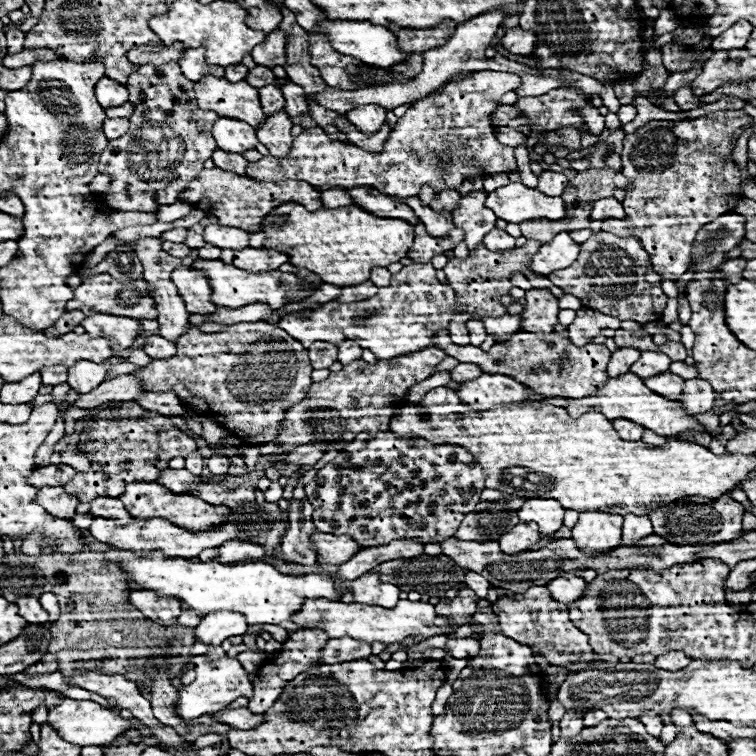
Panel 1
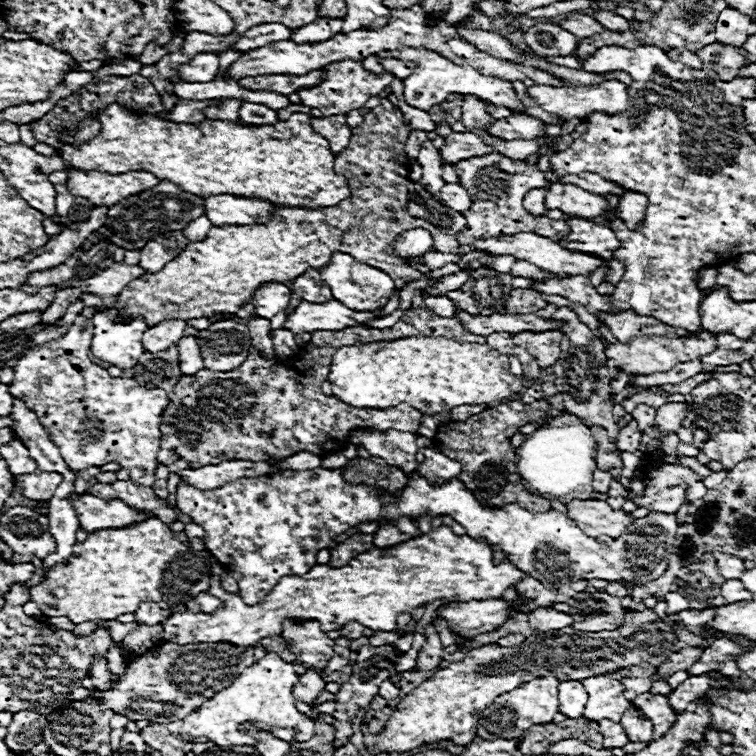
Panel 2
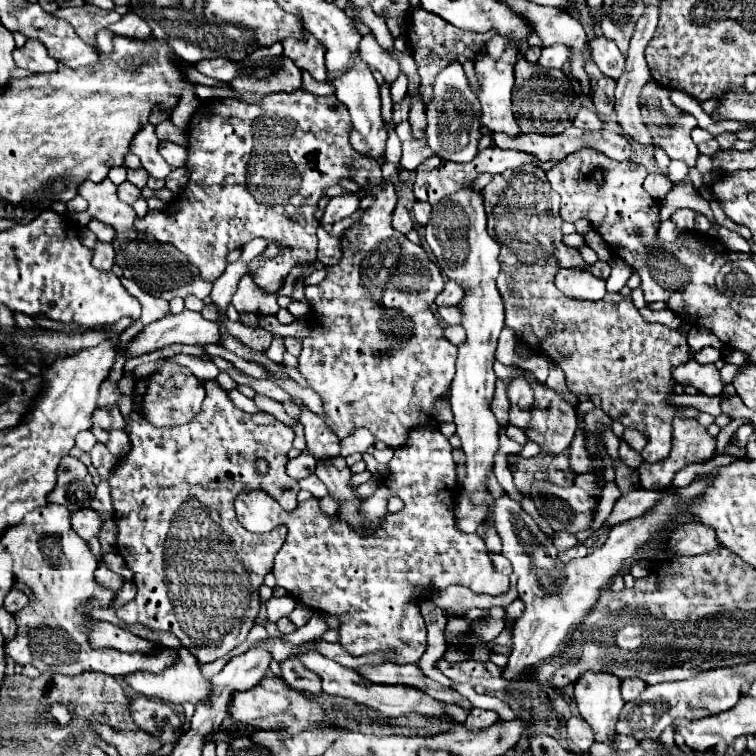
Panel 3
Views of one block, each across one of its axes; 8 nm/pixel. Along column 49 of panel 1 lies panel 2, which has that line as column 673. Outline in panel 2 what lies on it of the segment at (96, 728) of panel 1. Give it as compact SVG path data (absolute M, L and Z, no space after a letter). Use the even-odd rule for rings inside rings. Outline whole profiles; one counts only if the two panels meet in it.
M646 692L636 696L632 704L638 714L642 714L642 718L650 718L650 722L654 722L654 738L662 738L666 730L676 722L674 710L668 704L668 698L662 694Z

